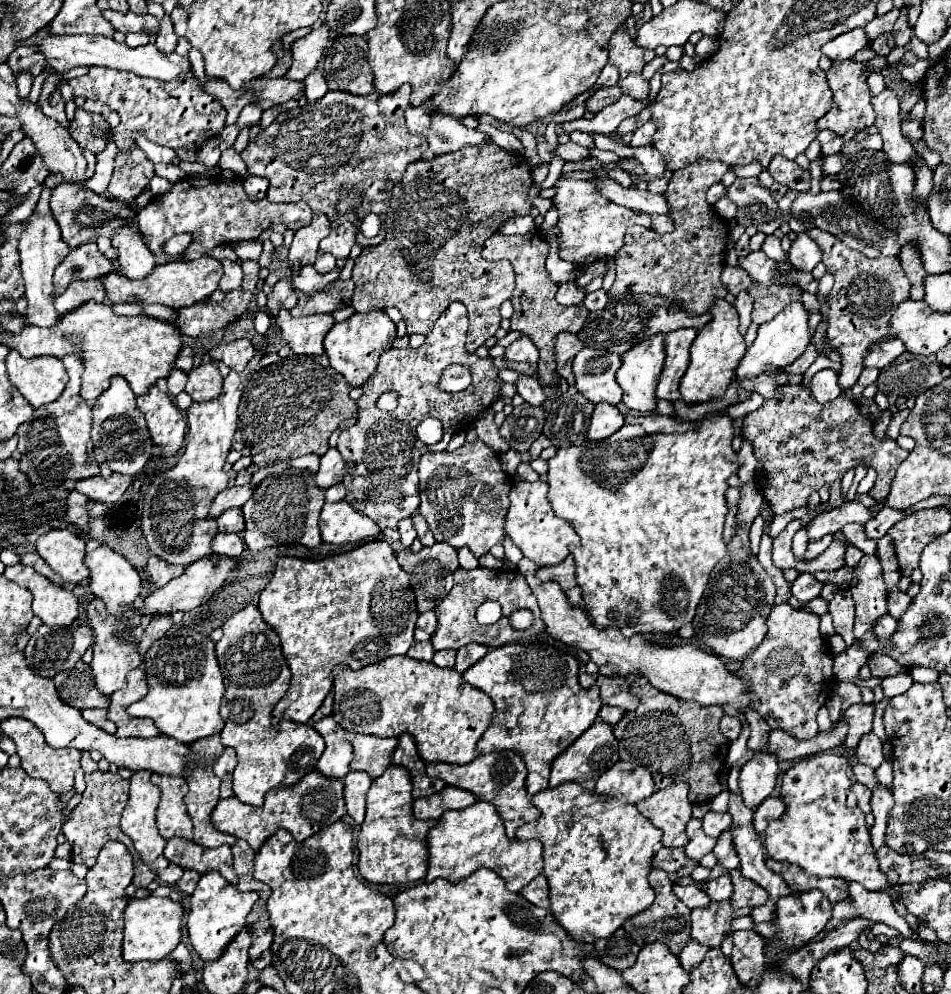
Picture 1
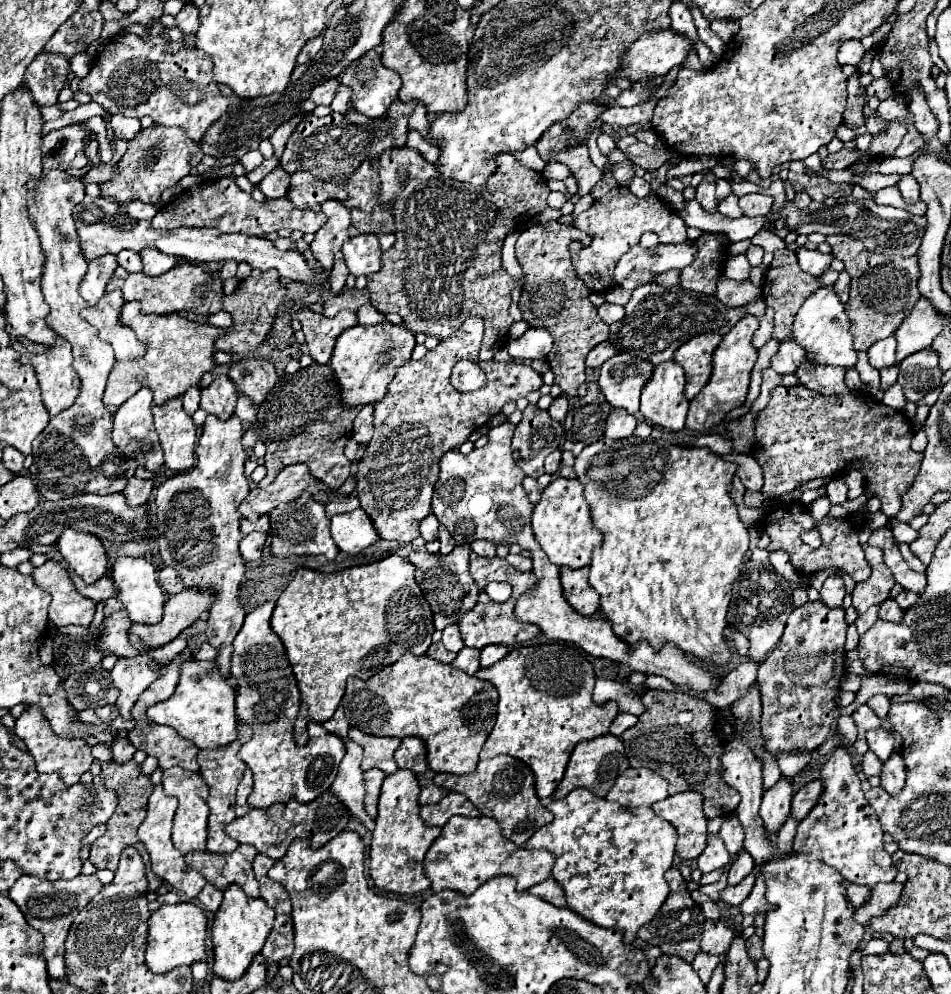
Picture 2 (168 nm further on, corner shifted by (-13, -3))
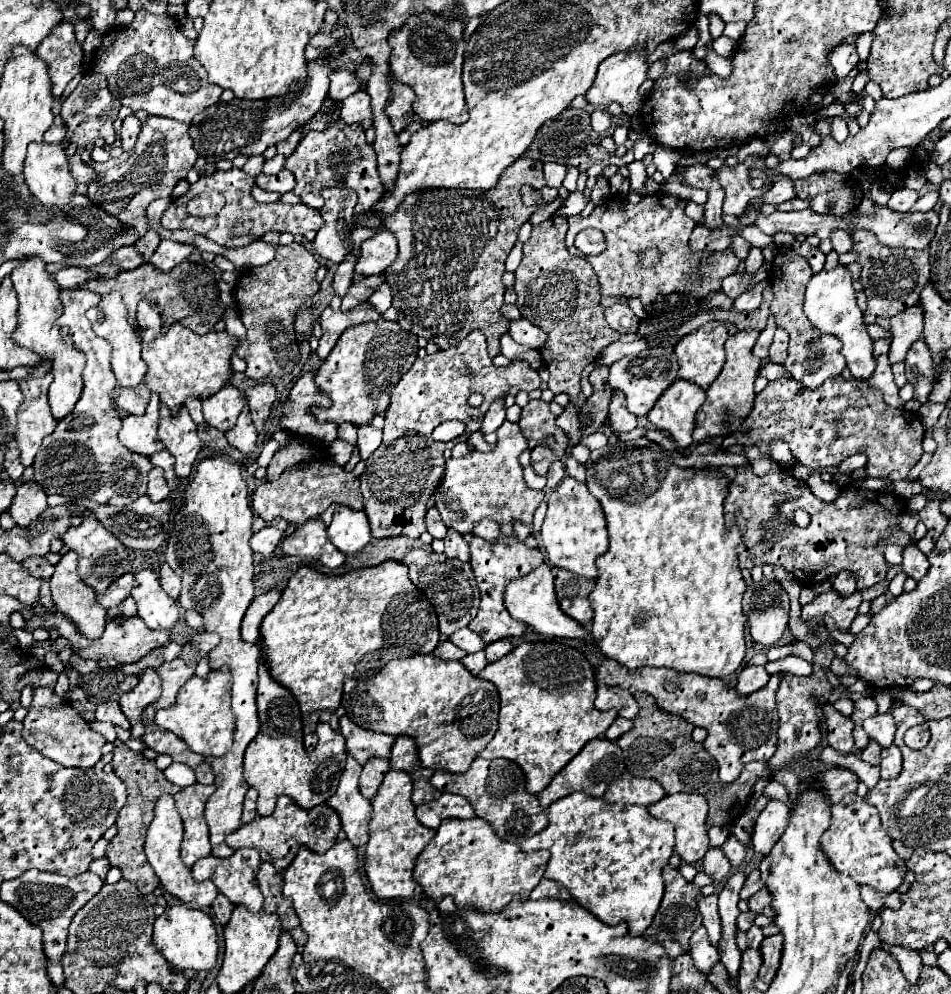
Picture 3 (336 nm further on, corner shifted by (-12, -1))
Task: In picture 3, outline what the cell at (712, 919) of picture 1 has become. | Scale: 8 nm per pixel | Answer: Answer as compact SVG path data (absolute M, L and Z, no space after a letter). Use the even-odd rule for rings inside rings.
M699 927L699 929L693 933L693 937L691 937L691 941L689 941L689 947L691 947L691 949L689 949L689 955L693 957L693 961L695 961L695 965L697 965L699 971L709 973L709 969L719 961L717 947L713 947L713 945L709 943L705 927Z

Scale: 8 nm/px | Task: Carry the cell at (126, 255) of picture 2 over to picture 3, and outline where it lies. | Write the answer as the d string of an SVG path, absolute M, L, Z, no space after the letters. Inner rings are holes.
M151 229L147 235L143 235L137 243L135 243L135 247L143 253L143 257L145 257L145 261L153 255L153 251L157 249L157 245L161 243L161 235L155 231L155 229Z

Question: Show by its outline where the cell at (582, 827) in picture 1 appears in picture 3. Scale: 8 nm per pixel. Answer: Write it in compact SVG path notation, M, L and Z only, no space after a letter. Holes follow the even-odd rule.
M571 793L559 801L555 801L547 809L549 825L527 839L521 849L523 851L537 851L547 849L551 853L545 877L561 883L567 887L571 897L591 911L597 919L607 925L617 925L619 921L627 921L629 933L643 935L645 929L651 925L661 897L663 897L663 879L661 869L667 865L675 846L675 829L669 821L659 821L649 815L647 807L633 807L633 805L617 805L607 803L605 799L587 797L585 793Z

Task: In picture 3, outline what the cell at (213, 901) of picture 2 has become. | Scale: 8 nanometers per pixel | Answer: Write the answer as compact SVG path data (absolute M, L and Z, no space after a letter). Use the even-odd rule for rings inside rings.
M217 895L217 899L215 899L213 905L211 905L211 911L215 913L217 921L225 927L225 925L227 925L227 919L229 919L231 913L233 913L233 905L231 905L223 895Z

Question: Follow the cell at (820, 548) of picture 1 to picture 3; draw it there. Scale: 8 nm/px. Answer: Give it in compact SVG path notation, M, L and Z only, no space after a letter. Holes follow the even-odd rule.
M839 375L827 379L815 391L793 379L769 381L757 395L751 417L747 417L743 427L725 439L723 445L757 445L761 451L767 451L771 441L781 439L789 443L797 463L813 469L835 467L853 453L865 453L869 457L867 477L891 477L899 481L907 479L911 467L921 459L923 435L925 429L917 413L913 415L903 407L889 407L877 387L859 379L845 381L843 375Z

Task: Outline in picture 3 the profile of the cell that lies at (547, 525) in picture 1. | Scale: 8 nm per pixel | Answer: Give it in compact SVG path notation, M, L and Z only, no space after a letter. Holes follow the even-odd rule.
M565 477L549 495L547 517L541 527L541 545L547 551L549 563L561 569L567 569L585 579L597 577L595 559L609 549L605 513L599 501L589 493L585 483L579 483L573 477Z

